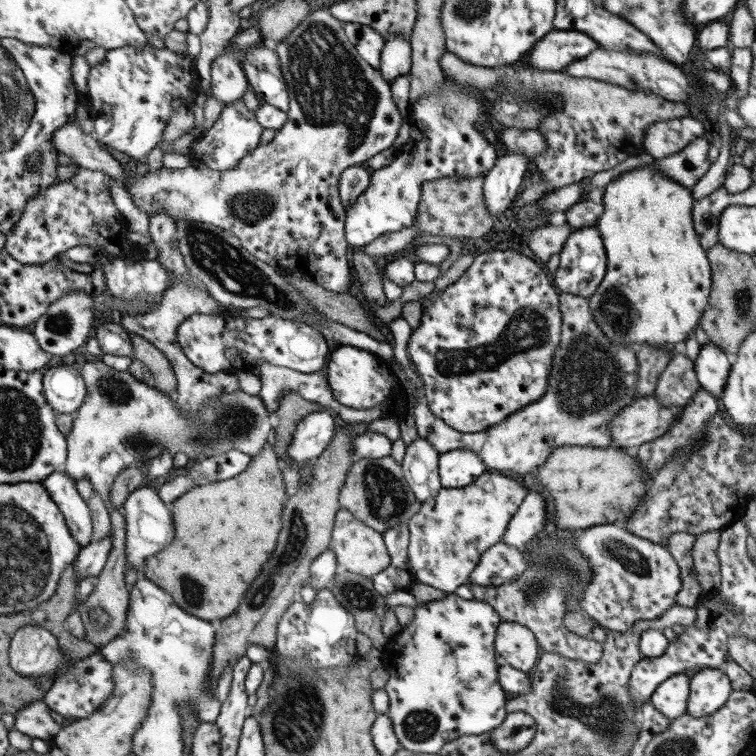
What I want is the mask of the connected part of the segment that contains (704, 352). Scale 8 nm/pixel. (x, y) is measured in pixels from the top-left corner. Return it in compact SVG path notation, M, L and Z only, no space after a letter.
M714 343L703 344L695 360L695 371L702 387L718 400L731 369L731 356Z

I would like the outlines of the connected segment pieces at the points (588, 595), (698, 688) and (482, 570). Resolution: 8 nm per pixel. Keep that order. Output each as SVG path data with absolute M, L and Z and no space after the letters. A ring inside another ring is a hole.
M612 524L584 529L580 538L574 540L574 546L588 560L590 572L592 572L592 580L586 582L586 586L582 588L582 596L578 598L578 602L580 602L582 610L598 622L598 626L626 632L634 626L635 622L661 617L675 604L675 596L682 588L682 575L680 575L680 566L663 546L642 540L642 538L634 536L632 532L628 532L625 527L616 528Z
M704 668L690 675L687 713L694 718L710 716L726 704L733 691L726 672Z
M502 542L482 554L466 583L476 586L500 586L518 579L526 571L522 550Z

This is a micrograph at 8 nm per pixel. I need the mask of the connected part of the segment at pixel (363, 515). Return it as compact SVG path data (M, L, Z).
M391 456L354 460L340 489L339 504L342 509L352 512L356 519L377 530L379 534L407 523L422 506L422 502L410 490L401 464Z

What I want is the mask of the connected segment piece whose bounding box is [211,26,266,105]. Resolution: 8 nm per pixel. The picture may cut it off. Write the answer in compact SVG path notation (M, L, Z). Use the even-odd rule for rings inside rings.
M258 26L250 27L232 38L223 54L212 62L212 97L224 104L234 103L243 98L251 88L242 71L240 58L258 44L266 44Z

